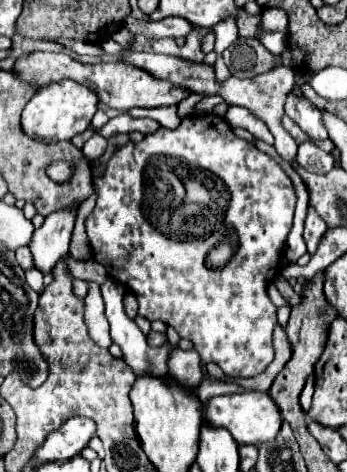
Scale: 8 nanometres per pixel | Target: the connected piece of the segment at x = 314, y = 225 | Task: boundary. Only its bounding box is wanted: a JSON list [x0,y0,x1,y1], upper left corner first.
[304,208,328,254]

